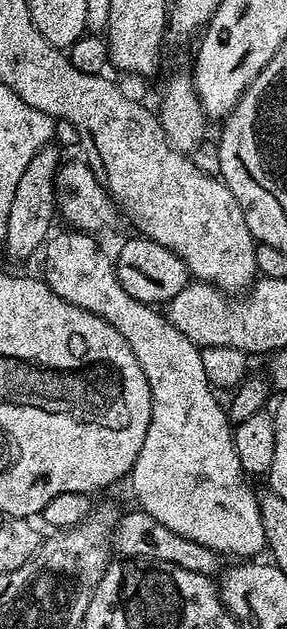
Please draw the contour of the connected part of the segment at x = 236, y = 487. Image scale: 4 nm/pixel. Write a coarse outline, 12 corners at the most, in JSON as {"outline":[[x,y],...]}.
{"outline":[[55,232],[44,280],[148,379],[137,508],[219,555],[266,549],[202,349]]}

